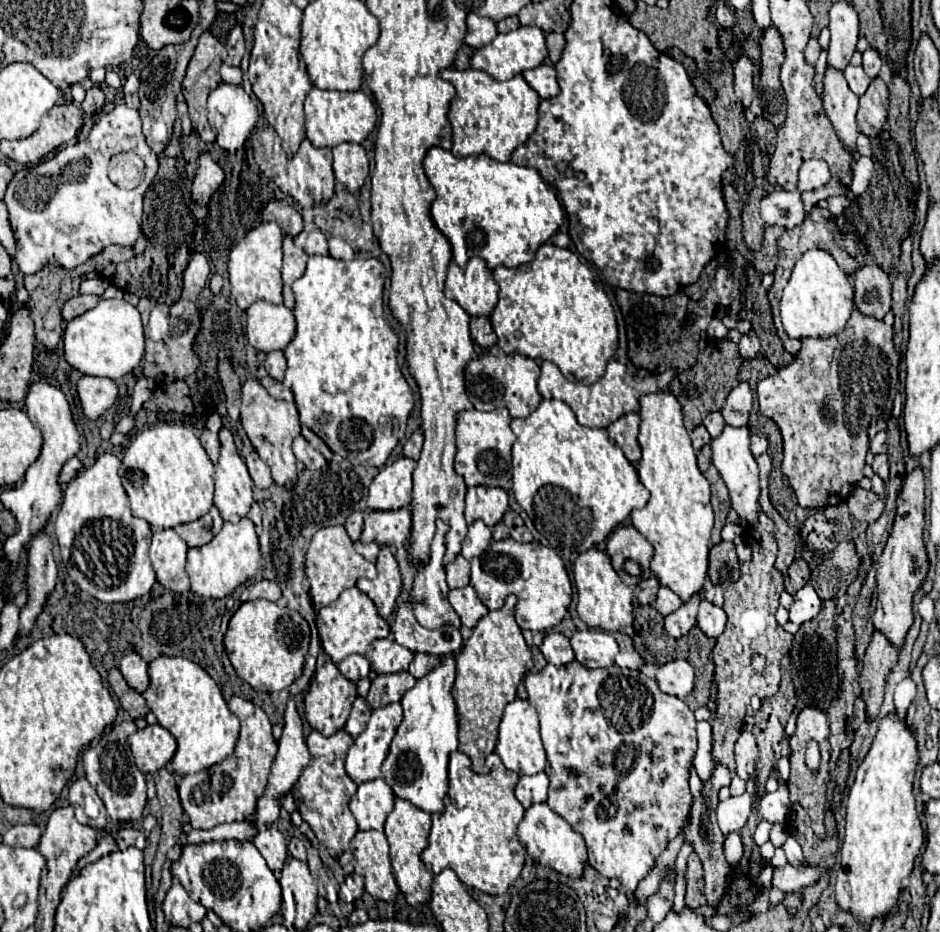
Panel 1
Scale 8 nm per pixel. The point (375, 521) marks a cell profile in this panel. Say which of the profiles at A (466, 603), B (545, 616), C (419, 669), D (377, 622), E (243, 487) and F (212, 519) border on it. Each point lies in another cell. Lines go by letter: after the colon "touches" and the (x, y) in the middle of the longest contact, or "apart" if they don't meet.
A: apart
B: apart
C: apart
D: apart
E: apart
F: apart

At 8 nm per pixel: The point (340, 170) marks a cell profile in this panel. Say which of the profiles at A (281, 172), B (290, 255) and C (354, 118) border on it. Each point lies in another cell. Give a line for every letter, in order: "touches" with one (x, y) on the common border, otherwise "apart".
A: touches (332, 166)
B: apart
C: touches (346, 141)

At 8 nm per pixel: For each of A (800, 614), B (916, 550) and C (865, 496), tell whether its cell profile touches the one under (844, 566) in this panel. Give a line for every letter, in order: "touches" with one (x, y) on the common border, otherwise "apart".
A: touches (816, 590)
B: apart
C: touches (854, 545)

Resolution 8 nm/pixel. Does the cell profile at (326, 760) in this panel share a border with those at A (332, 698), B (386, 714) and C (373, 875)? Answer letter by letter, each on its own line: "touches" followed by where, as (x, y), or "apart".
A: touches (327, 735)
B: touches (344, 764)
C: touches (351, 839)

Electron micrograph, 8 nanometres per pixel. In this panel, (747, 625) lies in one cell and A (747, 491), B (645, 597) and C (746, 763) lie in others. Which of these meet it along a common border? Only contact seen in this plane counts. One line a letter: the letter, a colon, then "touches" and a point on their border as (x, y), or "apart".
A: touches (756, 521)
B: apart
C: touches (733, 752)

